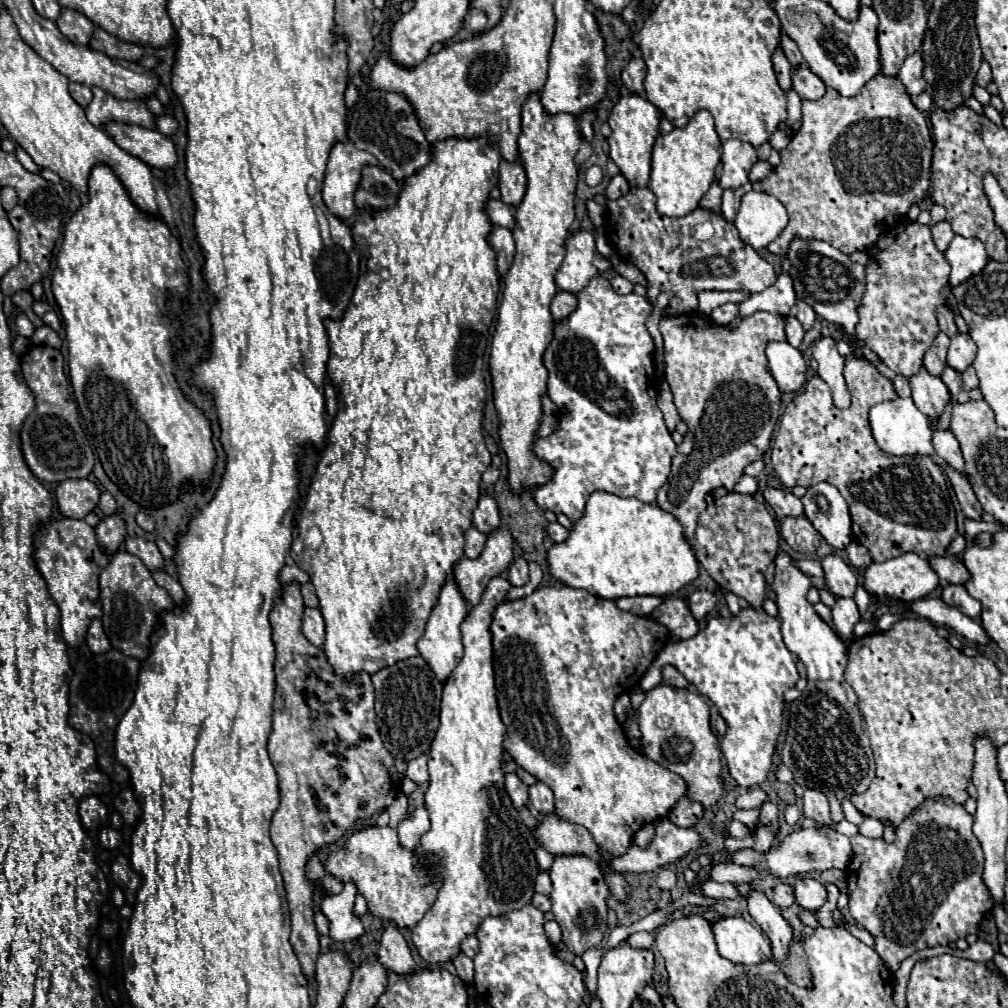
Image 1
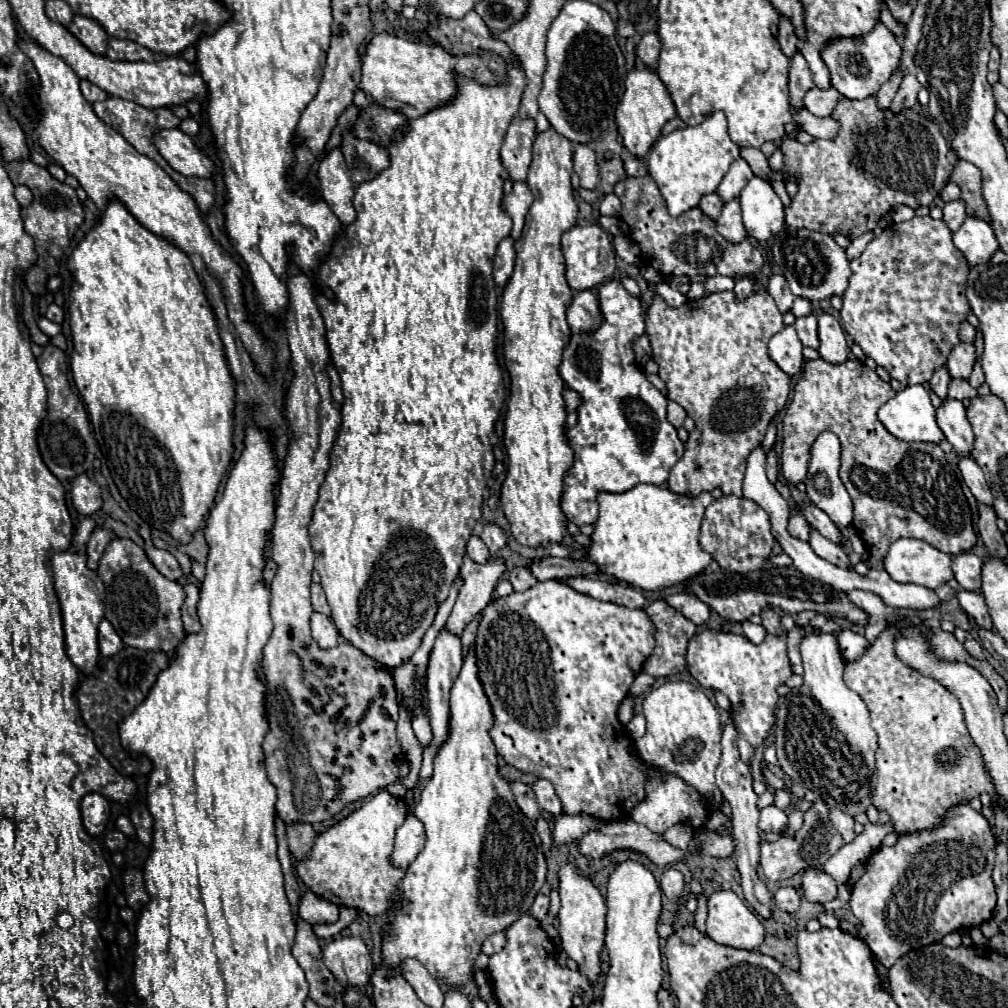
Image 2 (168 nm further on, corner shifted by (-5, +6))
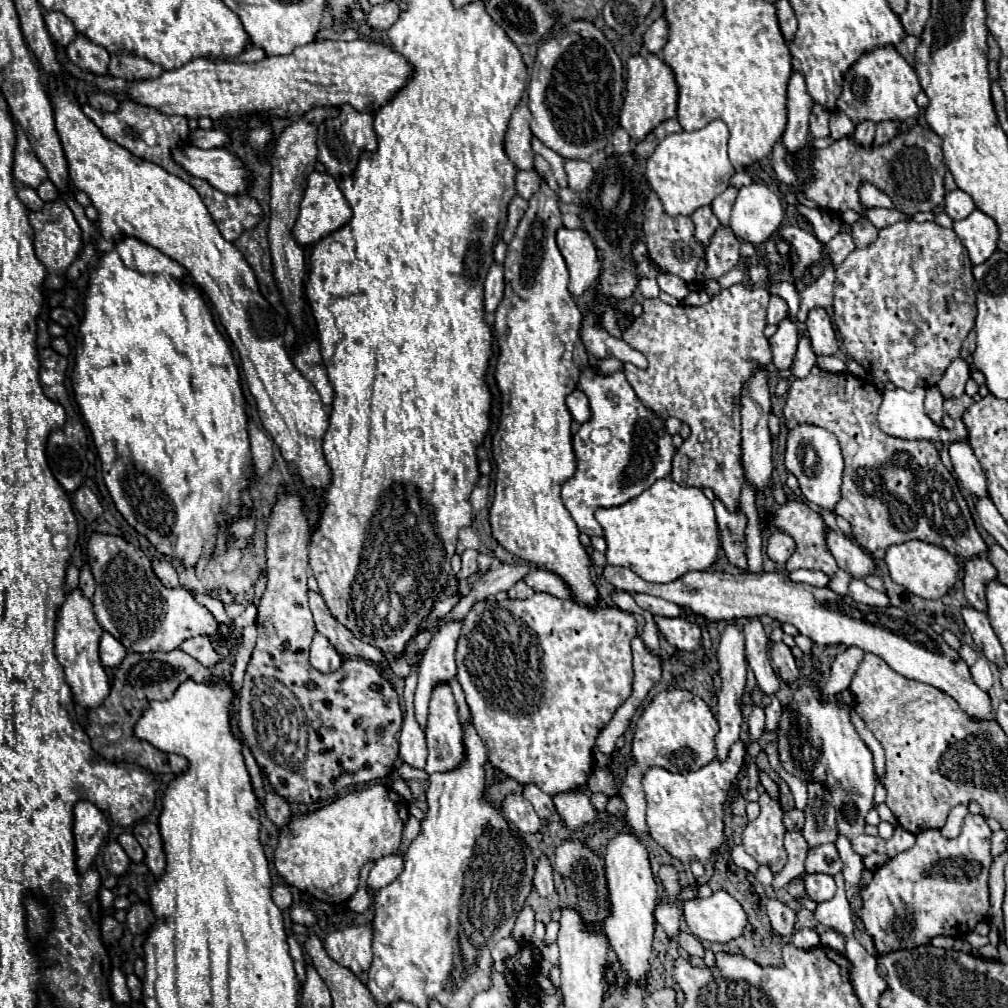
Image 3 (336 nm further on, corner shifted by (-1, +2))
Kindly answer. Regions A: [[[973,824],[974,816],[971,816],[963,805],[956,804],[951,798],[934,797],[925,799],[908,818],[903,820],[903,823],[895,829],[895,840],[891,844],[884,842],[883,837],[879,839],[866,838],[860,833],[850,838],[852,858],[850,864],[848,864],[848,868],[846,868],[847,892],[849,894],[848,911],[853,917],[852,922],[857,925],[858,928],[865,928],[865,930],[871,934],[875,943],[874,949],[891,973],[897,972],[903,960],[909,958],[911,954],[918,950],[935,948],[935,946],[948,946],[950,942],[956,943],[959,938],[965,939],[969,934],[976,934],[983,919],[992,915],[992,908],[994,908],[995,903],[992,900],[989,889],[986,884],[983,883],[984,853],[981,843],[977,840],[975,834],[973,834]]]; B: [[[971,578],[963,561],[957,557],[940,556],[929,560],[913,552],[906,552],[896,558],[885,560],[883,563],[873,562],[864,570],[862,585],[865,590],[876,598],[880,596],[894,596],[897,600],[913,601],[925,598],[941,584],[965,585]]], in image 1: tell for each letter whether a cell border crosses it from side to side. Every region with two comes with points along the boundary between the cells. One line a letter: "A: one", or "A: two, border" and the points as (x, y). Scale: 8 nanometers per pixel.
A: one
B: two, border (929, 560), (930, 567), (938, 575), (941, 583)

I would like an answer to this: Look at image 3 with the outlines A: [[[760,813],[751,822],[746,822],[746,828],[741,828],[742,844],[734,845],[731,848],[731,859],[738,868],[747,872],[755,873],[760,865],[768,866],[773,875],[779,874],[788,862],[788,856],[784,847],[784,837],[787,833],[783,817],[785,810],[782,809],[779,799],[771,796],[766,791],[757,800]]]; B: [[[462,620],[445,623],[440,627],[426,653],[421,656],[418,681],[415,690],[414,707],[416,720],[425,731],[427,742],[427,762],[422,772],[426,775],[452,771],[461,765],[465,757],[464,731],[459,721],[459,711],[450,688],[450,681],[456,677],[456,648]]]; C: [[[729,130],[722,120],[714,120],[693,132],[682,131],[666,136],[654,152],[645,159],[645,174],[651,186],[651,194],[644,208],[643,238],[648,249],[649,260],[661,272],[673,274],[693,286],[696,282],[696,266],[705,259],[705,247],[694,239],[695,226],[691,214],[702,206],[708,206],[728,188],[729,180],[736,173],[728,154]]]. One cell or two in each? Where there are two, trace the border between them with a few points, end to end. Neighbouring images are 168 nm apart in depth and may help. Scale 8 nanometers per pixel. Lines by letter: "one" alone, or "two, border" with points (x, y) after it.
A: two, border (742, 844), (743, 849), (761, 864)
B: two, border (449, 685), (447, 683), (438, 684), (431, 692), (425, 730)
C: two, border (651, 191), (655, 193), (661, 201), (662, 207), (670, 215), (681, 214), (690, 216)

